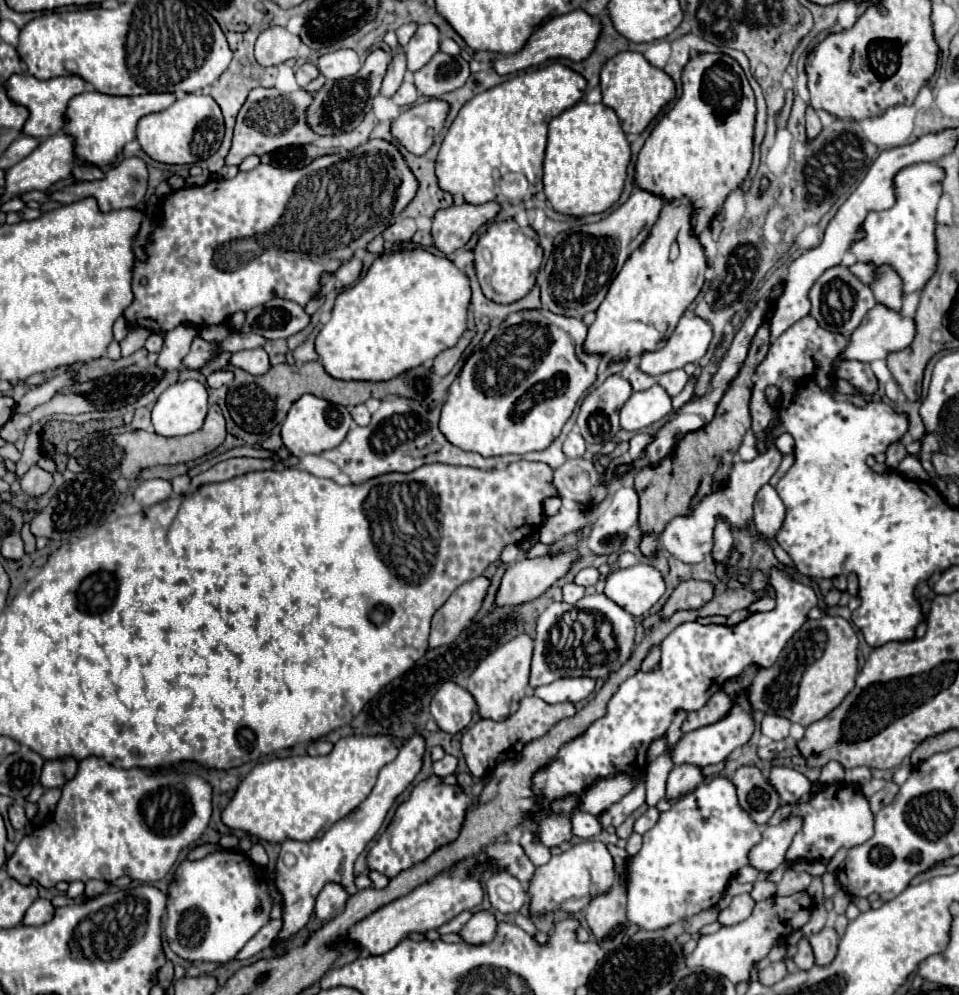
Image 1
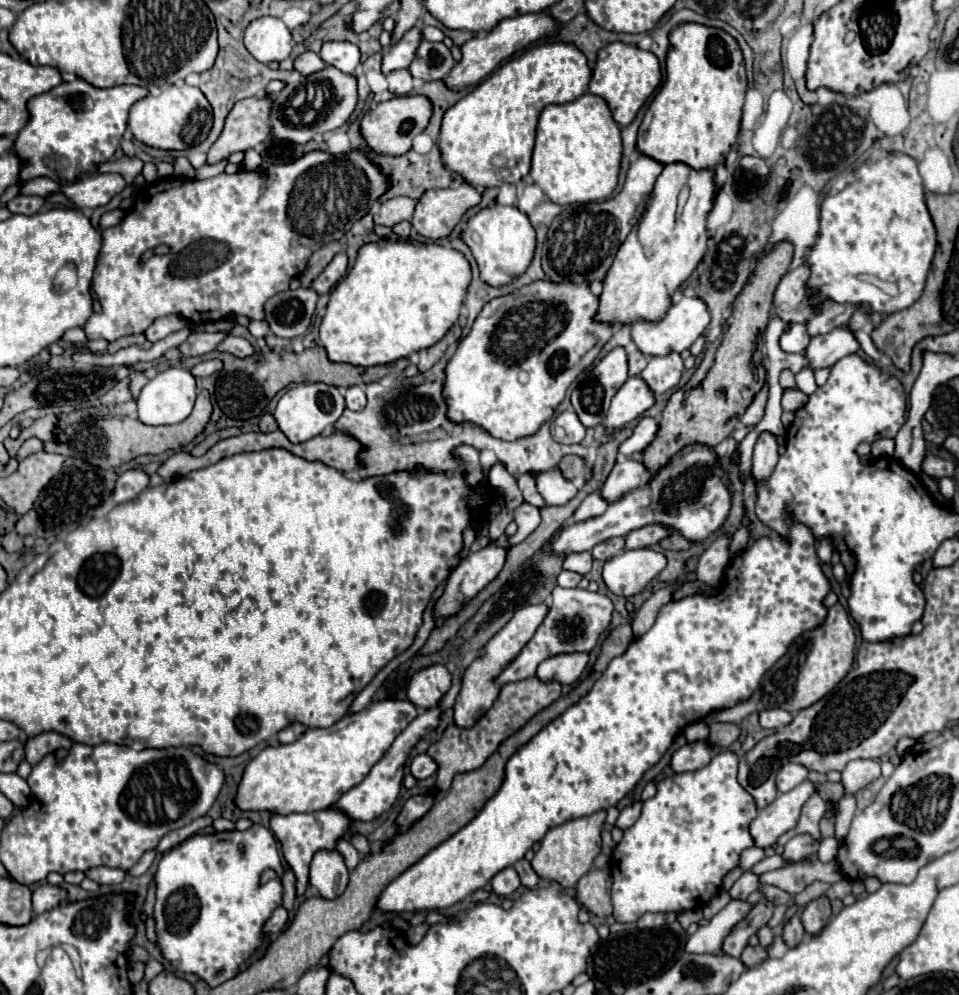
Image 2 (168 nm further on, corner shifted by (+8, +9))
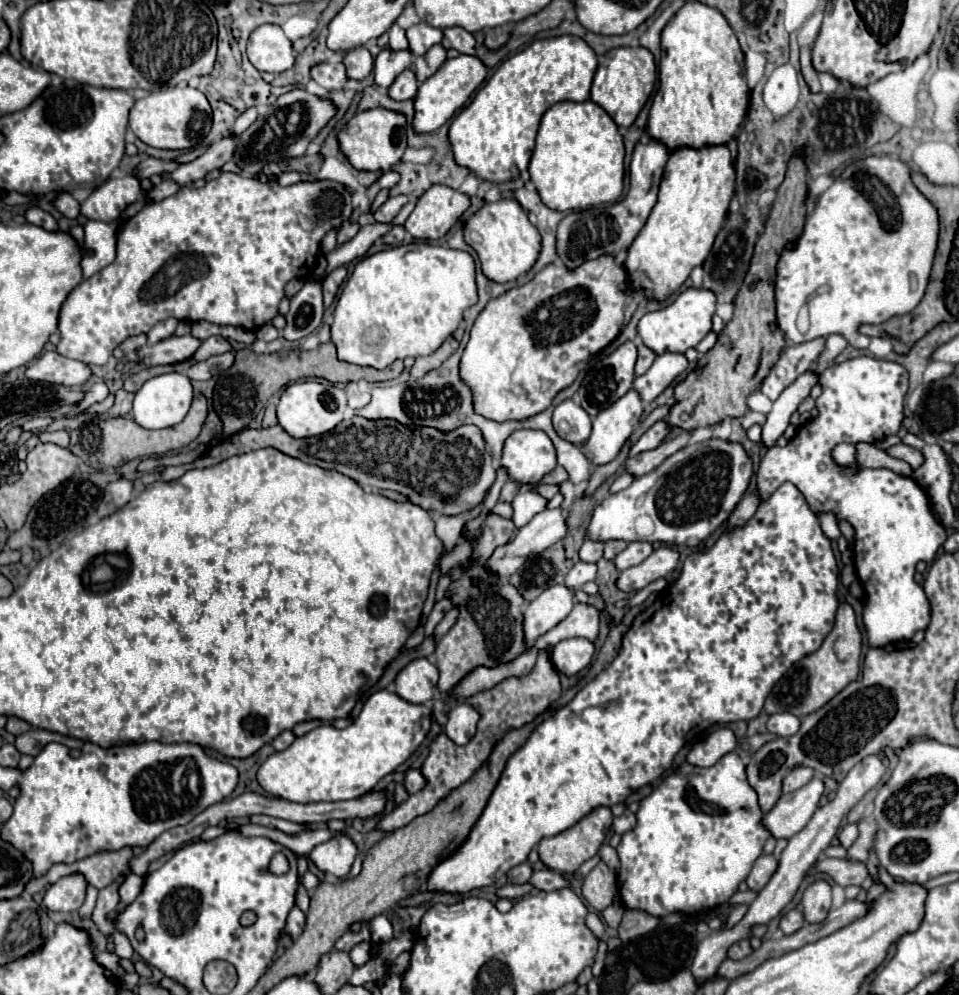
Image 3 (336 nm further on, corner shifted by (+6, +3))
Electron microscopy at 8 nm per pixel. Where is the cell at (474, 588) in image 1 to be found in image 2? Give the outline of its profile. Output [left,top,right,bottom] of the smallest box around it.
[434,544,506,626]

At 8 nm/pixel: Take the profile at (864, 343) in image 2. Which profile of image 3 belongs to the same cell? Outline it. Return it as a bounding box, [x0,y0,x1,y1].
[776,156,938,350]

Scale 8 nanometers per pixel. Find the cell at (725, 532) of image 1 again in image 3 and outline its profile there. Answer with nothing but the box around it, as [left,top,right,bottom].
[586,438,752,546]

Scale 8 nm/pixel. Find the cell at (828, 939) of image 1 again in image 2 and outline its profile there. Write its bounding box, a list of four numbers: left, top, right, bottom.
[800,896,830,936]

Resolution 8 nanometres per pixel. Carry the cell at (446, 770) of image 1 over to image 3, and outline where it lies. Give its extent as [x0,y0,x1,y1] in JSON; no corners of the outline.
[404,770,426,794]

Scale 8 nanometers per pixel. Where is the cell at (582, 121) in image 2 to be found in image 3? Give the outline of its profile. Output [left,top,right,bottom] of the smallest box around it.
[530,102,624,212]

